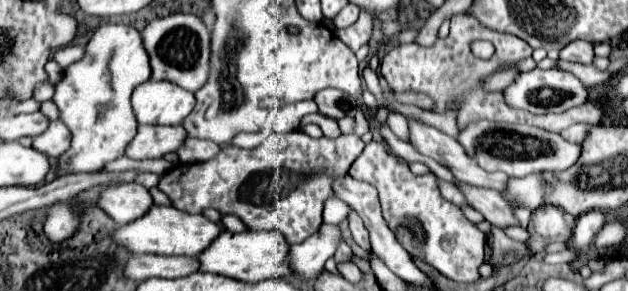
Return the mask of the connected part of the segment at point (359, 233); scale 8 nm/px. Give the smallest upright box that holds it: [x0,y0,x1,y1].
[349,211,371,253]

